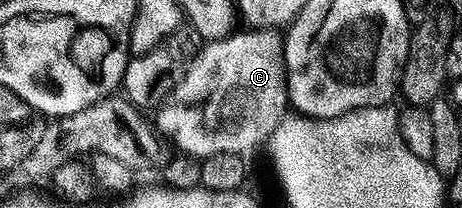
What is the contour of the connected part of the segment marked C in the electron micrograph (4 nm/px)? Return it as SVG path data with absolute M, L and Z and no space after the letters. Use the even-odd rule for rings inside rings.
M277 29L234 30L226 39L206 42L190 58L180 79L174 82L171 93L166 95L157 111L156 130L162 136L173 139L180 154L185 157L205 159L215 153L241 155L252 147L266 142L289 107L289 90L285 88L285 44Z

